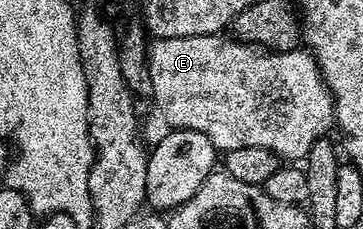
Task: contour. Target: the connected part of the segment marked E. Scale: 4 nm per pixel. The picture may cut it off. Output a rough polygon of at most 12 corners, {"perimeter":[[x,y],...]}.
{"perimeter":[[156,39],[152,99],[217,152],[300,161],[336,107],[307,50]]}

